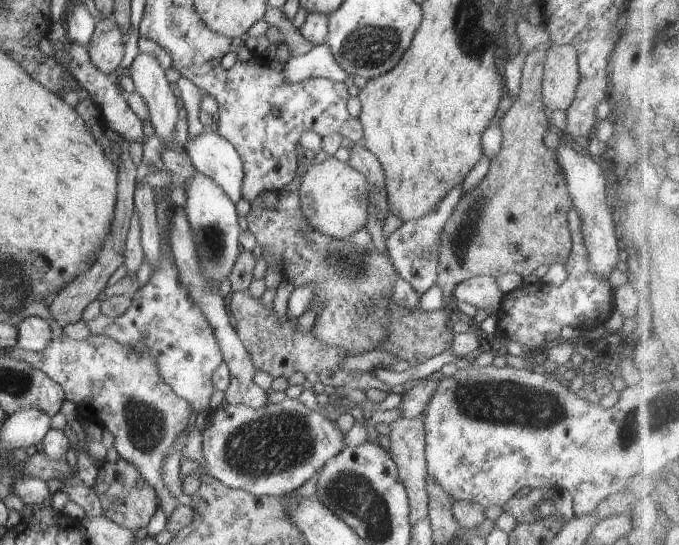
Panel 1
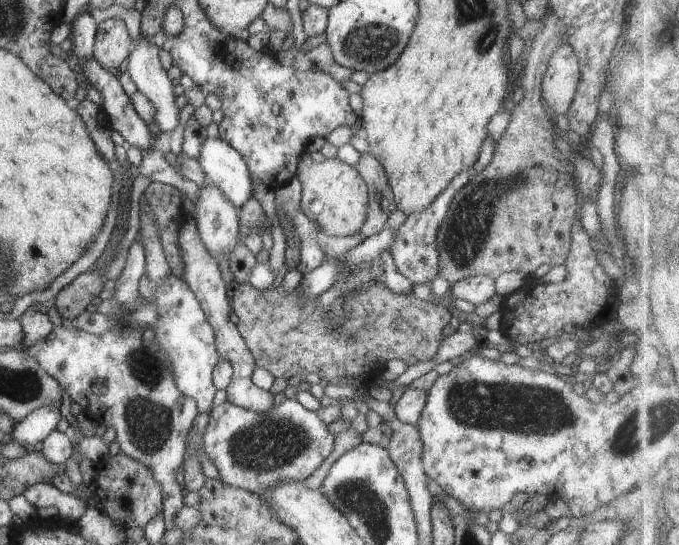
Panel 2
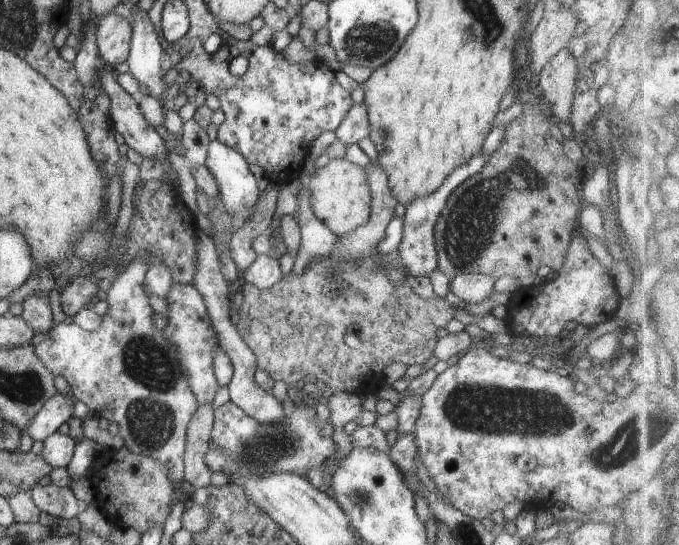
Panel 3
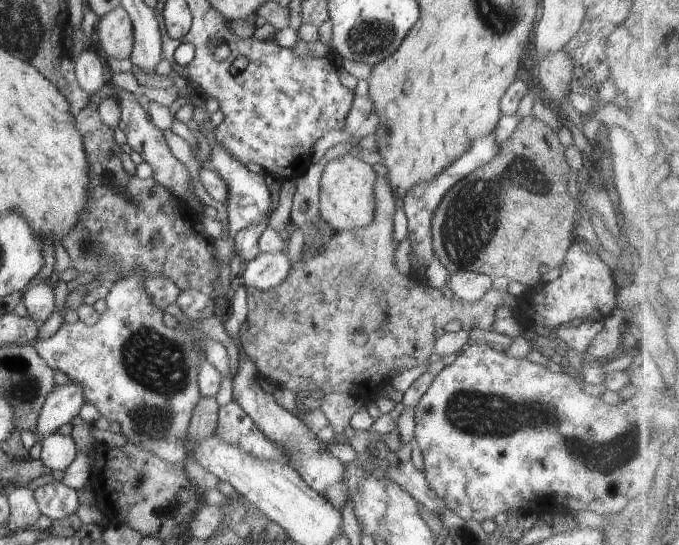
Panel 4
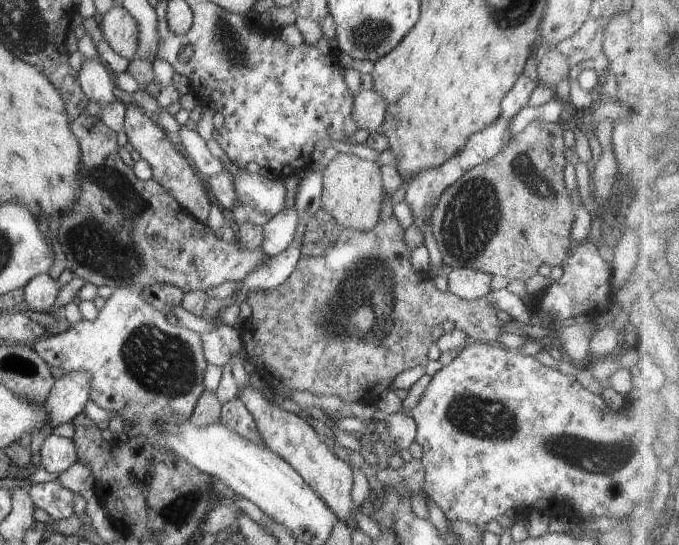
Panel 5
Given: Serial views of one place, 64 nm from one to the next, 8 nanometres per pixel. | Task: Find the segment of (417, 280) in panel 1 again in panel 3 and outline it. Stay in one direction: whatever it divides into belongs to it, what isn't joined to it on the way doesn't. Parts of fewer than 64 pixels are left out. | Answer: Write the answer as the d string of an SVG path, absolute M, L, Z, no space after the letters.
M480 146L476 150L476 154L472 154L468 158L468 162L456 166L447 178L444 178L444 182L440 184L440 188L432 190L432 194L428 196L422 196L422 198L414 198L408 206L406 206L406 215L405 215L405 226L404 226L404 236L398 244L398 252L400 252L400 264L402 268L406 270L406 276L427 276L430 277L430 274L438 268L437 262L437 252L434 240L434 228L436 227L436 222L448 202L448 198L452 196L452 192L460 186L464 180L471 178L482 171L486 162L488 162L489 154L486 154L483 151L483 146Z

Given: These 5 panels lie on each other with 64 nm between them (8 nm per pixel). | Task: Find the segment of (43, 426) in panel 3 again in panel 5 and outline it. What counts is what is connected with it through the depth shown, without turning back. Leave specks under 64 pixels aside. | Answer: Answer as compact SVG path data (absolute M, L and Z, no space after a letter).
M67 372L60 380L54 382L49 397L46 398L46 410L48 410L49 434L57 426L70 423L80 412L83 412L88 404L90 386L90 374L88 372Z

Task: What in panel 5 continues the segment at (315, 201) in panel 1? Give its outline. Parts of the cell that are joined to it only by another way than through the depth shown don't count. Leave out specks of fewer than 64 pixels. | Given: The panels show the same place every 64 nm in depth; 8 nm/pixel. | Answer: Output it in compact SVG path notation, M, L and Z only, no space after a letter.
M339 153L332 161L326 161L323 176L321 208L324 208L343 229L360 232L374 230L380 220L380 208L386 198L381 167L377 162L358 158L354 154Z

